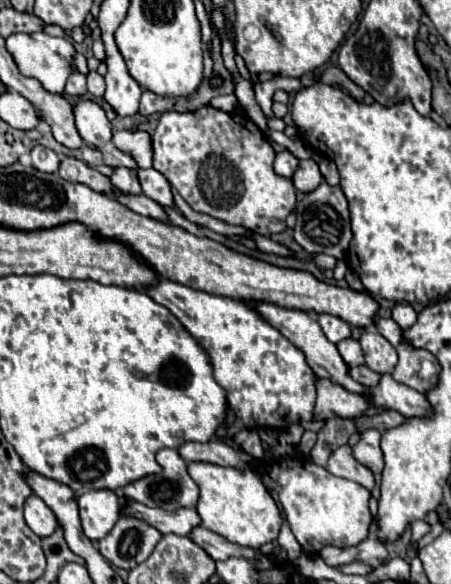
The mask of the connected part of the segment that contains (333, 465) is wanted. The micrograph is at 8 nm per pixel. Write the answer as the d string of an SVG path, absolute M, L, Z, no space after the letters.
M348 444L336 448L330 458L328 458L328 466L326 470L334 476L340 476L340 478L346 478L346 480L352 480L352 482L358 482L362 484L364 488L372 490L376 486L374 482L374 474L370 468L366 468L364 464L360 464L354 454L352 454L352 448Z

